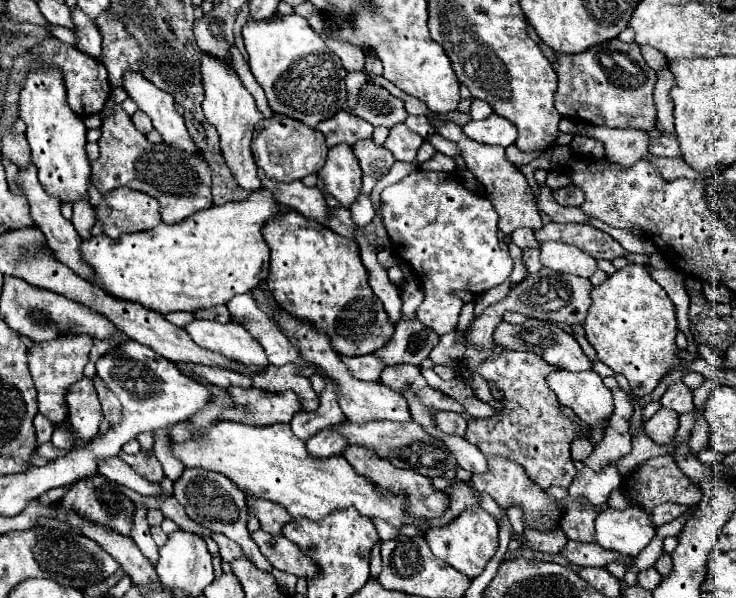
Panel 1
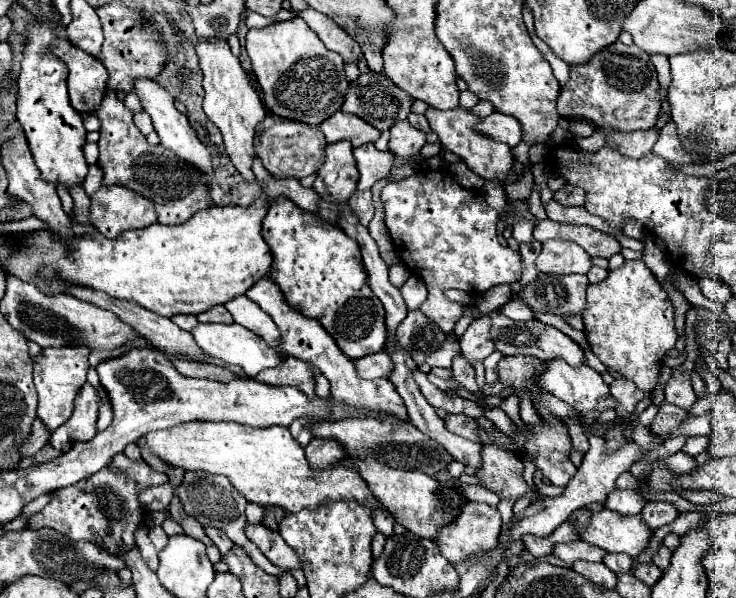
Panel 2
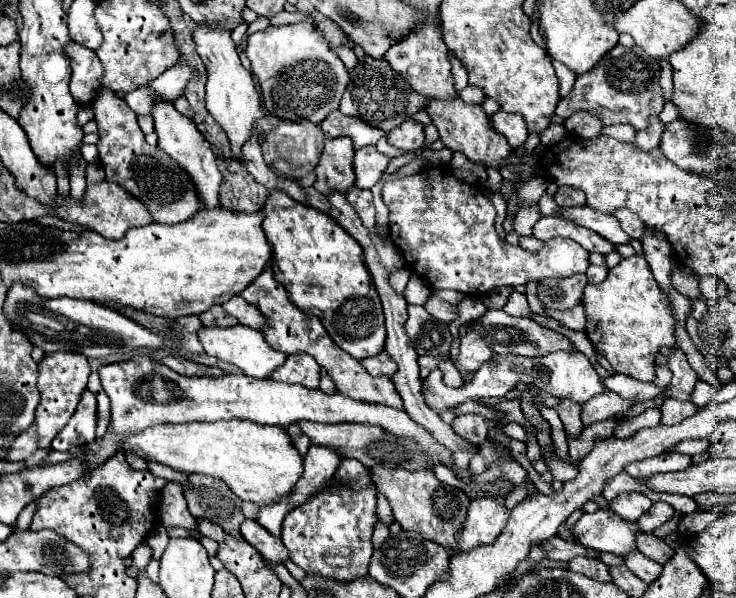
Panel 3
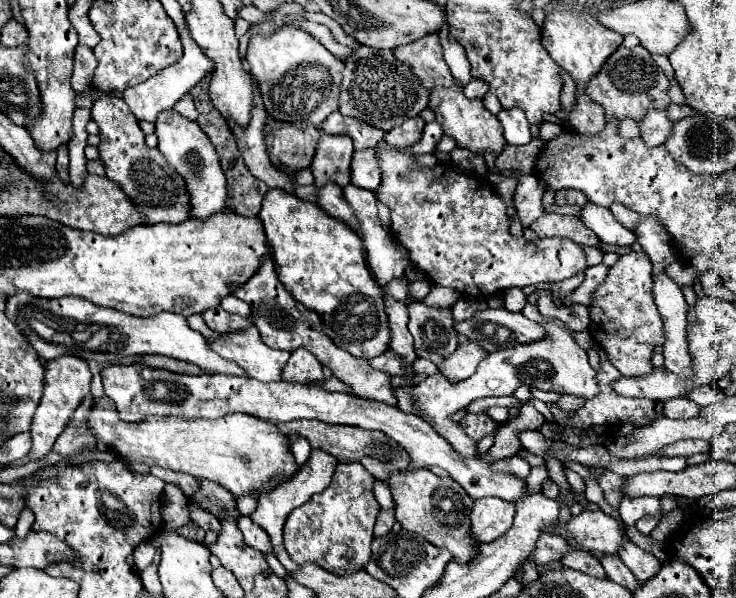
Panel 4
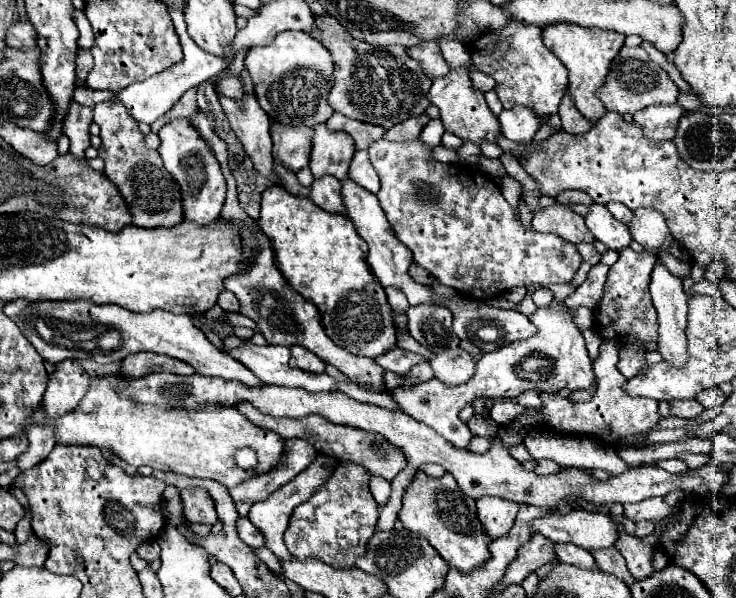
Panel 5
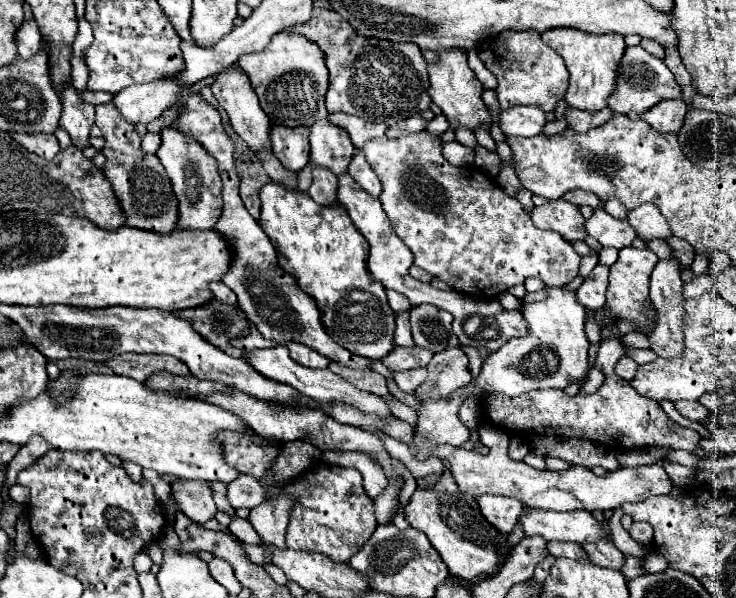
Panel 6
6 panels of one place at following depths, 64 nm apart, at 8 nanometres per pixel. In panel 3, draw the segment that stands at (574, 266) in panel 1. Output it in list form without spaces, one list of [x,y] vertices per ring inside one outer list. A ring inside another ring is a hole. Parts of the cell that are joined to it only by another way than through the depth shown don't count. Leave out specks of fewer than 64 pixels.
[[[434,168],[434,176],[430,174],[412,174],[412,176],[400,176],[394,180],[388,180],[382,188],[382,200],[390,210],[390,238],[392,242],[402,250],[402,256],[406,264],[420,276],[428,280],[428,284],[434,290],[442,288],[454,288],[468,296],[482,296],[486,292],[492,292],[502,286],[520,286],[528,284],[530,280],[546,280],[546,278],[568,278],[578,272],[586,272],[590,266],[588,252],[570,238],[550,238],[546,242],[546,248],[538,252],[528,252],[520,246],[508,244],[504,238],[496,232],[496,208],[492,200],[488,198],[484,188],[466,184],[458,180],[450,170],[446,168]],[[432,296],[432,298],[424,304],[424,308],[426,308],[428,312],[432,312],[438,320],[444,320],[444,322],[452,322],[452,320],[456,318],[456,308],[450,306],[450,304],[446,304],[446,302],[440,302],[436,296]]]

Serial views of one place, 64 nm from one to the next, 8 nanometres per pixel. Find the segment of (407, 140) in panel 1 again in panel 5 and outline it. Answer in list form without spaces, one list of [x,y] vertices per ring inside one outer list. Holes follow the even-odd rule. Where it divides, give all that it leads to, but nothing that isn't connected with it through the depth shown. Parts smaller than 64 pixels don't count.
[[[420,114],[416,118],[410,118],[398,126],[392,126],[390,130],[386,130],[384,138],[386,140],[410,140],[410,138],[418,138],[420,130],[430,122],[428,114]]]

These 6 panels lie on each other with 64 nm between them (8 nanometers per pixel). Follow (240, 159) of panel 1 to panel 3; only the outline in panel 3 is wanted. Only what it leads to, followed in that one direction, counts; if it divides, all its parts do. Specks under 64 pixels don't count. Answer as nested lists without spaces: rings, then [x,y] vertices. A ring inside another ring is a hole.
[[[196,24],[194,42],[196,42],[196,52],[200,54],[208,70],[206,108],[214,116],[214,120],[228,132],[232,152],[236,158],[240,158],[240,148],[250,138],[252,124],[264,116],[252,74],[242,66],[238,50],[230,38],[230,30],[220,28],[220,24]]]

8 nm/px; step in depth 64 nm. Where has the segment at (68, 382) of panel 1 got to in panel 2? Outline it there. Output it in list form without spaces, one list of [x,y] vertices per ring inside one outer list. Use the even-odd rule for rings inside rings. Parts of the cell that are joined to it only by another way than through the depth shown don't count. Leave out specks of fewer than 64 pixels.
[[[44,348],[40,356],[34,360],[34,384],[38,390],[38,418],[42,420],[44,426],[48,426],[48,432],[54,432],[72,416],[74,400],[80,388],[84,386],[86,372],[90,368],[88,354],[90,354],[88,348]]]

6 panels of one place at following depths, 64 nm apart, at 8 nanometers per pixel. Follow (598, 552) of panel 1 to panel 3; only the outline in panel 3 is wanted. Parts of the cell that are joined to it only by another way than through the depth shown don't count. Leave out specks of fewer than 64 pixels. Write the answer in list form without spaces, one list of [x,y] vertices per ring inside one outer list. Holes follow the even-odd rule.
[[[552,536],[552,538],[544,540],[540,546],[544,548],[548,560],[562,560],[562,562],[568,562],[570,558],[574,558],[574,556],[578,556],[578,554],[592,556],[592,558],[598,556],[598,552],[594,552],[592,548],[584,548],[584,546],[580,546],[580,544],[566,542],[566,540],[562,540],[560,536]]]

